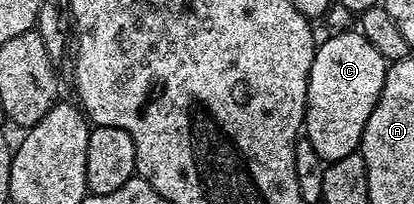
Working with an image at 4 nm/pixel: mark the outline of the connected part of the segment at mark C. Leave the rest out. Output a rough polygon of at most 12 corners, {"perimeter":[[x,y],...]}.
{"perimeter":[[360,31],[315,48],[305,140],[359,152],[388,63]]}

